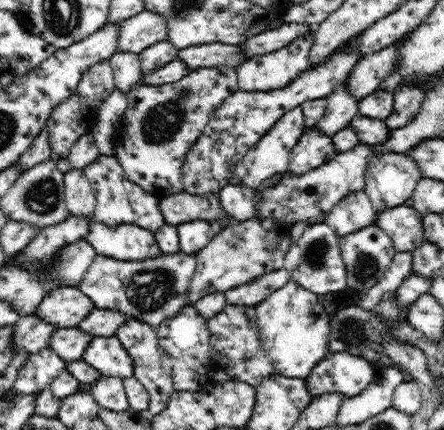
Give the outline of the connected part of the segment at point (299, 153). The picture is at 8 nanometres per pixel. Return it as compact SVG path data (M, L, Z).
M306 128L301 139L292 147L289 157L288 171L296 175L308 173L310 169L330 161L338 150L334 148L332 139L314 128Z

